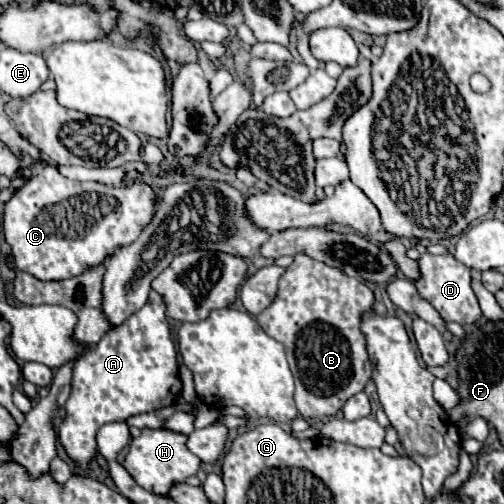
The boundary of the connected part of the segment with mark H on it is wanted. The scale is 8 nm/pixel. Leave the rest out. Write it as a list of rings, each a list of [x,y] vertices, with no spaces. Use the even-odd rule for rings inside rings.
[[[141,430],[139,438],[133,438],[129,454],[123,462],[123,466],[129,470],[129,474],[135,478],[139,486],[153,494],[165,496],[169,492],[169,484],[173,482],[185,482],[185,478],[195,476],[201,468],[201,460],[189,452],[187,448],[187,436],[173,432],[173,430]]]

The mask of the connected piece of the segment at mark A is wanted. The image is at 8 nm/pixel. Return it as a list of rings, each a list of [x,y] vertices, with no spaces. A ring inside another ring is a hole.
[[[149,292],[147,304],[131,314],[121,326],[111,328],[97,346],[75,360],[71,394],[65,402],[67,416],[63,418],[57,436],[73,466],[89,472],[97,454],[95,436],[103,424],[121,422],[129,416],[151,412],[177,402],[181,392],[179,366],[175,344],[169,334],[165,304],[157,292]]]

